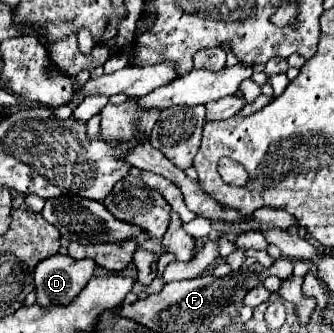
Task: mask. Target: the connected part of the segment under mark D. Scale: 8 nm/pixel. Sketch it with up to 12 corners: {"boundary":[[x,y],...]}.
{"boundary":[[50,256],[34,268],[38,306],[70,304],[92,258]]}

